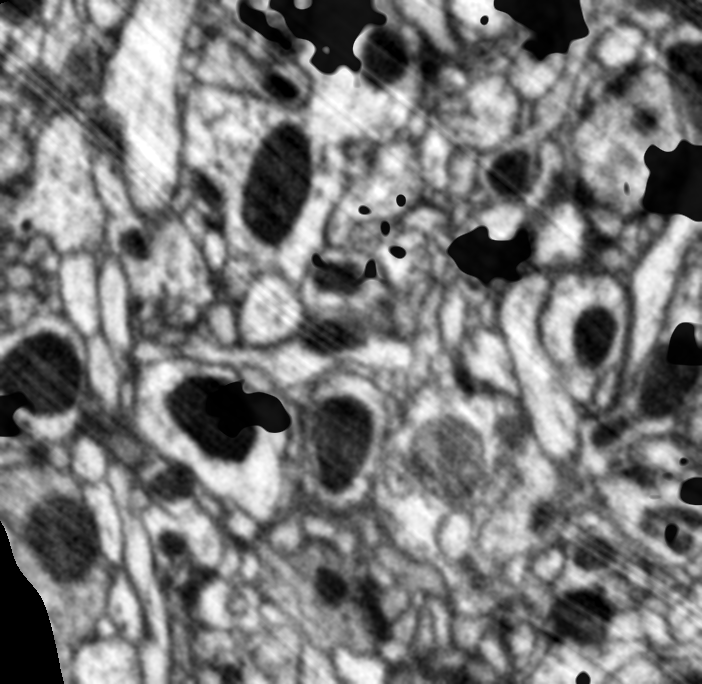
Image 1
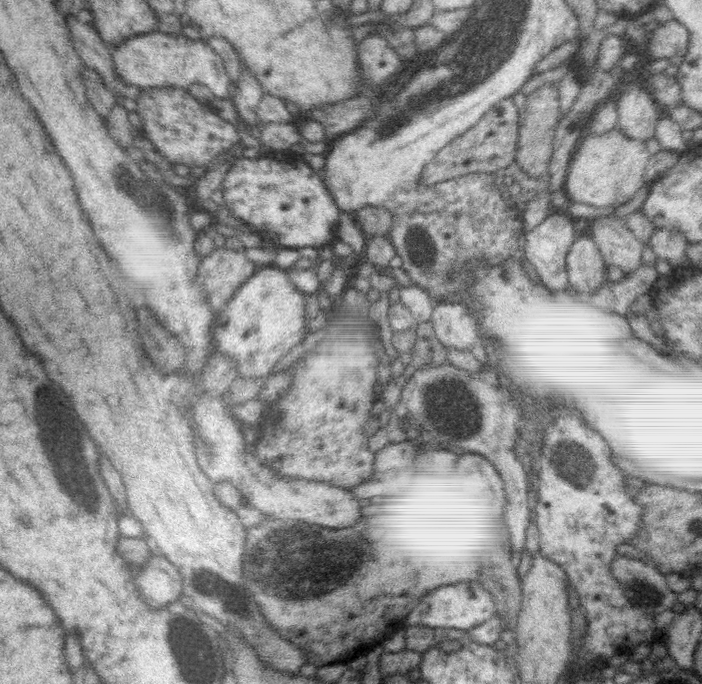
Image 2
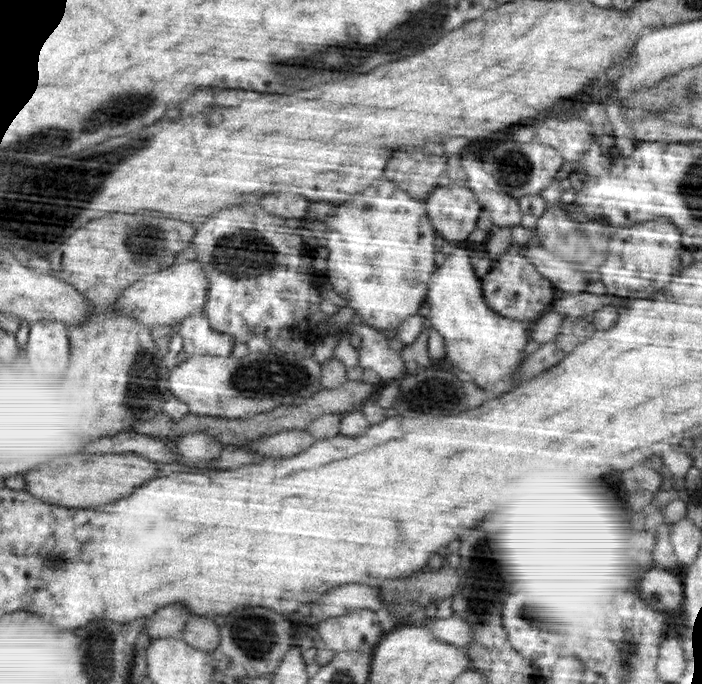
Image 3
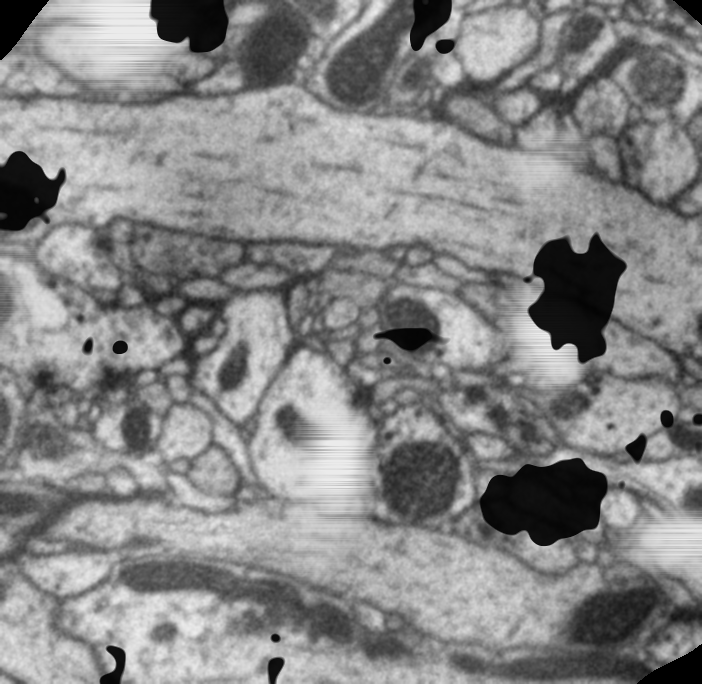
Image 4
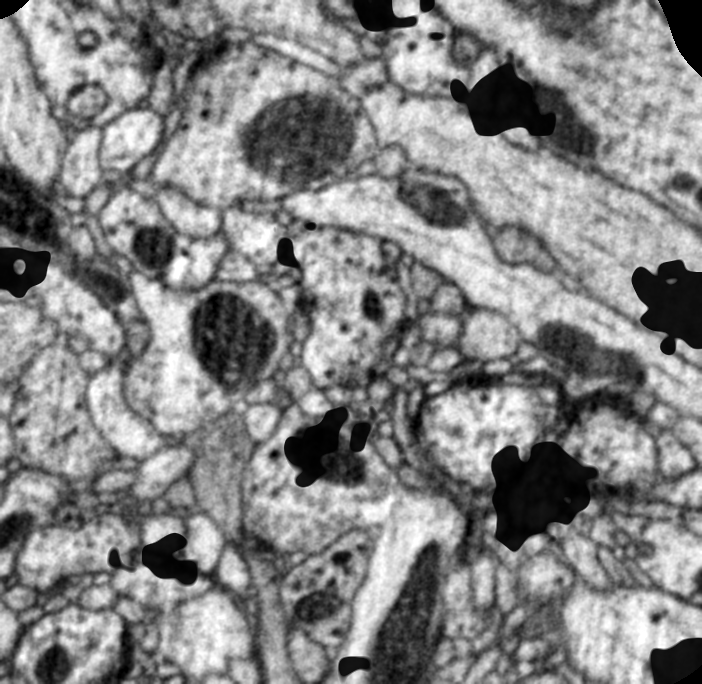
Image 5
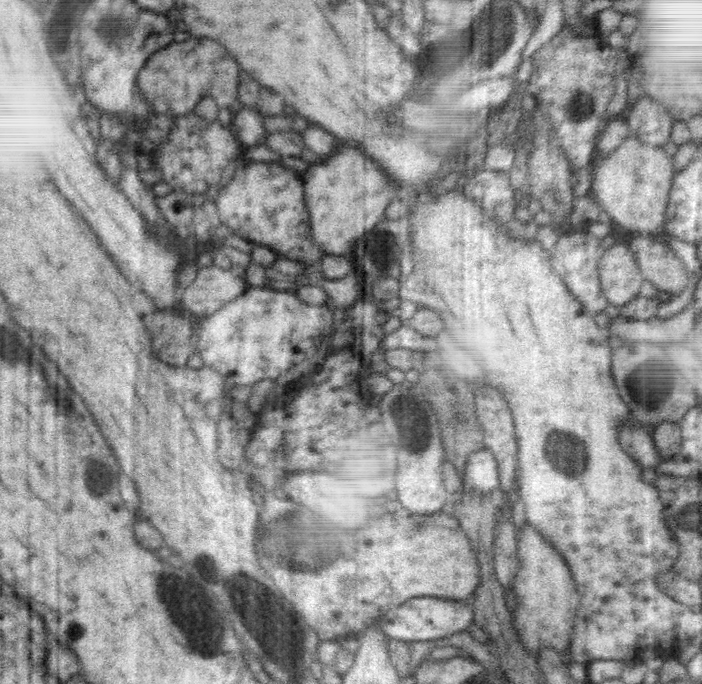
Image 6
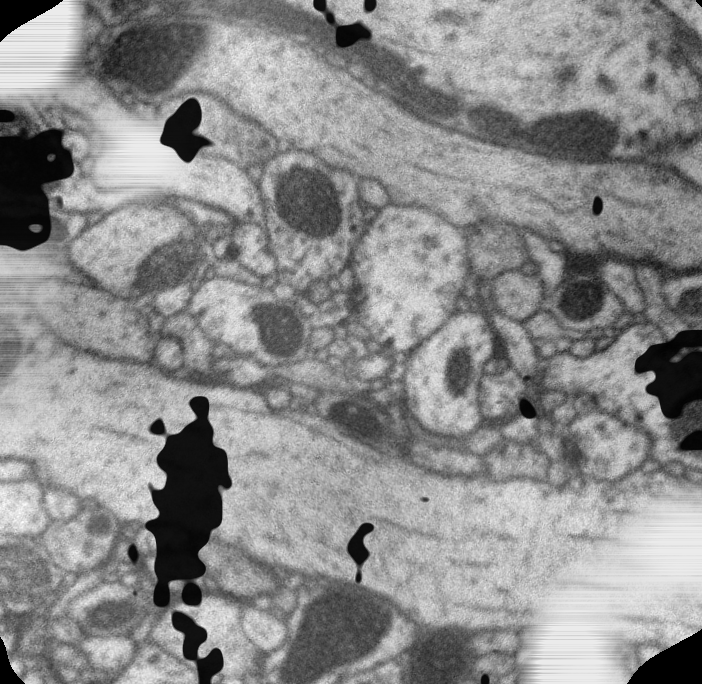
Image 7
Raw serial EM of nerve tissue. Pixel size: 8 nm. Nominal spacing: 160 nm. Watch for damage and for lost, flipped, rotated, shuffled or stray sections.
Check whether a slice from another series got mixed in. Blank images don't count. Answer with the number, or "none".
1

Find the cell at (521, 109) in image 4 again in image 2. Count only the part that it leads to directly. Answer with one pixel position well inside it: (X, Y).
(585, 265)

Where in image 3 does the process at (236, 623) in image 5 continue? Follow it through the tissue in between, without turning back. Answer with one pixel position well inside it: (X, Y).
(407, 661)

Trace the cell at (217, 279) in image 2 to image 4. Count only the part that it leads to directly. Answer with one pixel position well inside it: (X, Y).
(187, 433)

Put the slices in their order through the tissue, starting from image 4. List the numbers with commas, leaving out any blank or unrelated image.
4, 7, 3, 6, 2, 5

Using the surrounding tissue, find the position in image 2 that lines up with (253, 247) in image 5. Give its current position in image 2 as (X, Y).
(395, 471)

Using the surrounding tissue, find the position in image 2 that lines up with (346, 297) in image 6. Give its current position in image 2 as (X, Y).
(348, 279)

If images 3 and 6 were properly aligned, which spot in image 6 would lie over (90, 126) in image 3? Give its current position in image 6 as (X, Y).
(208, 622)

